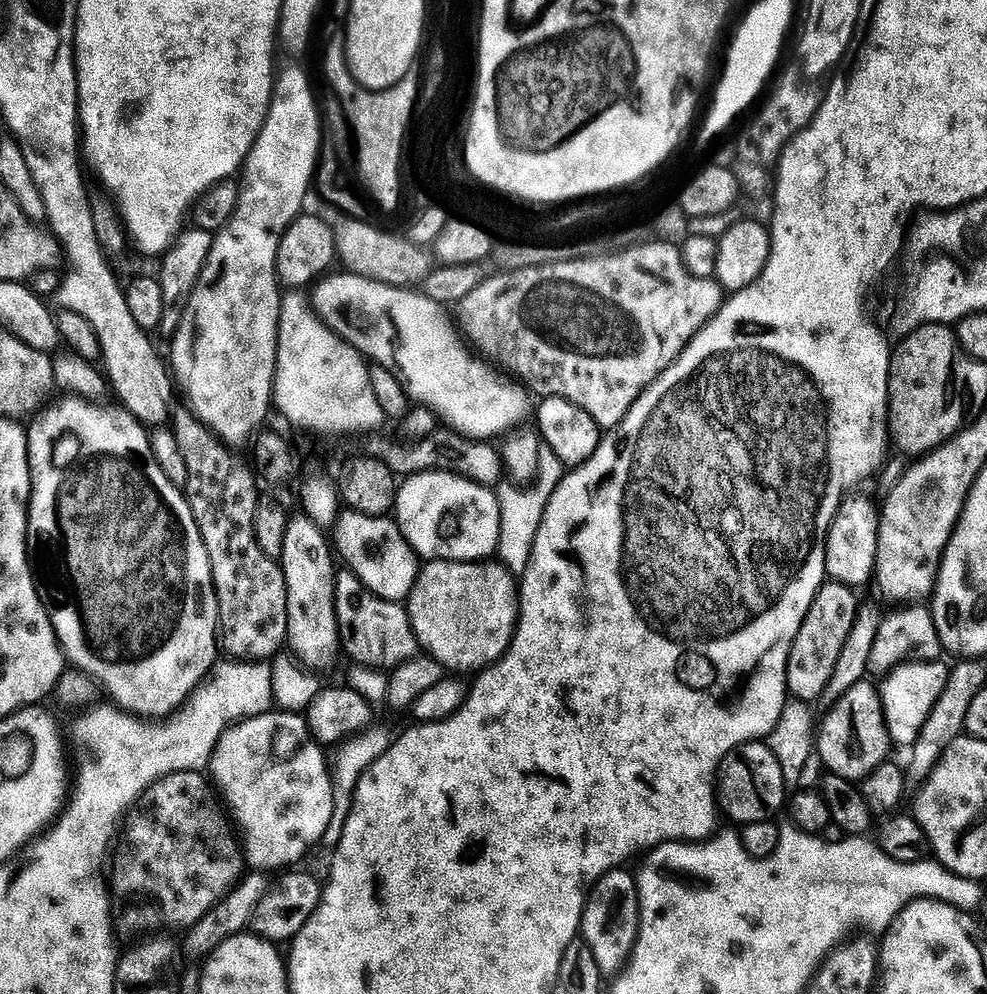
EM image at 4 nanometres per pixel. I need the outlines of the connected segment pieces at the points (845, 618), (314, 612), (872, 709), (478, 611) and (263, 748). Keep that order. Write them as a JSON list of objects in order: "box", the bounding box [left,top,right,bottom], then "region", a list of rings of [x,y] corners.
[{"box":[786,582,858,702],"region":[[[826,582],[816,589],[816,597],[798,630],[798,638],[794,638],[786,652],[788,690],[793,697],[816,702],[826,690],[826,682],[830,682],[830,674],[834,674],[834,666],[838,666],[838,654],[842,654],[842,646],[846,646],[846,638],[850,638],[858,619],[856,596],[848,585],[835,582]]]},{"box":[284,544,342,673],"region":[[[288,544],[288,571],[284,573],[288,587],[288,638],[287,647],[291,655],[309,673],[328,672],[342,656],[340,623],[336,617],[336,578],[338,568],[332,565],[334,552],[330,544]]]},{"box":[818,678,890,782],"region":[[[865,678],[859,680],[836,704],[827,709],[828,717],[824,720],[824,725],[818,728],[818,756],[820,760],[828,767],[827,771],[834,776],[840,776],[844,780],[853,782],[863,782],[870,773],[878,770],[889,759],[888,748],[890,741],[888,739],[888,723],[884,720],[884,701],[881,693],[871,684],[871,679]]]},{"box":[406,560,520,674],"region":[[[434,560],[419,569],[406,607],[416,641],[429,657],[449,673],[476,674],[495,664],[512,644],[520,618],[518,580],[500,562]]]},{"box":[210,710,336,874],"region":[[[271,710],[262,716],[255,716],[252,719],[245,719],[234,723],[222,733],[213,751],[210,776],[214,781],[215,787],[222,793],[223,803],[230,809],[231,819],[234,821],[239,835],[242,837],[242,851],[249,869],[255,870],[257,873],[261,874],[271,874],[270,872],[274,871],[275,868],[284,868],[280,870],[291,869],[293,866],[299,865],[296,863],[298,863],[316,843],[319,845],[321,841],[323,841],[326,830],[332,821],[334,810],[336,809],[334,776],[330,771],[330,760],[327,760],[324,754],[326,754],[325,749],[312,739],[305,717],[294,712]]]}]

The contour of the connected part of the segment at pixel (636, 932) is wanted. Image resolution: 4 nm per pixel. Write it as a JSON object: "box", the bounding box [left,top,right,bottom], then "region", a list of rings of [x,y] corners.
{"box":[580,867,640,978],"region":[[[623,867],[613,868],[591,885],[584,902],[584,917],[580,919],[580,932],[587,948],[593,952],[594,960],[605,977],[616,978],[628,968],[636,940],[640,937],[640,893],[635,875],[624,872]]]}

